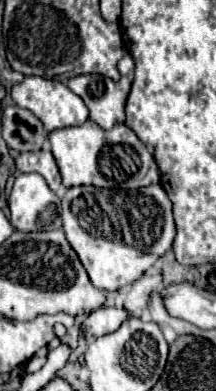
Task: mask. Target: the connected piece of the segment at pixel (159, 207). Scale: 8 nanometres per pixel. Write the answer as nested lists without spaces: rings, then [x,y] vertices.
[[[159,184],[139,190],[77,186],[61,198],[63,230],[85,266],[93,286],[101,290],[119,290],[133,284],[143,272],[161,258],[175,240],[171,202]]]

